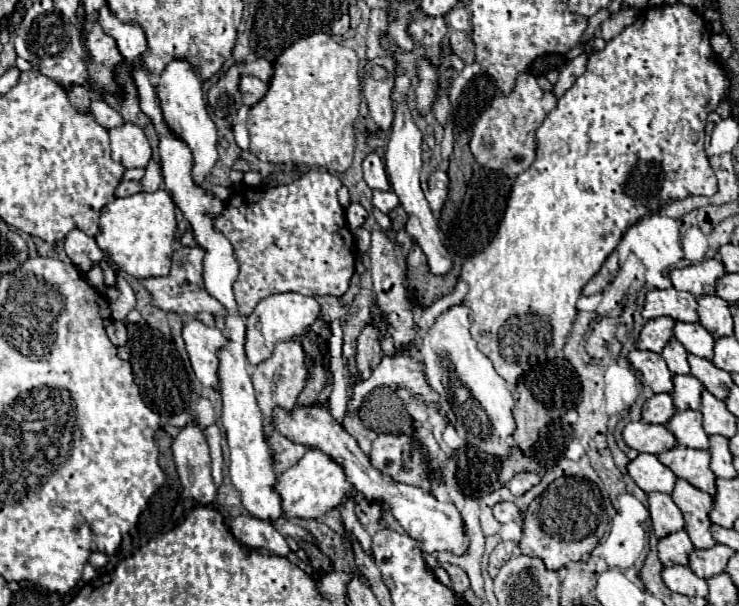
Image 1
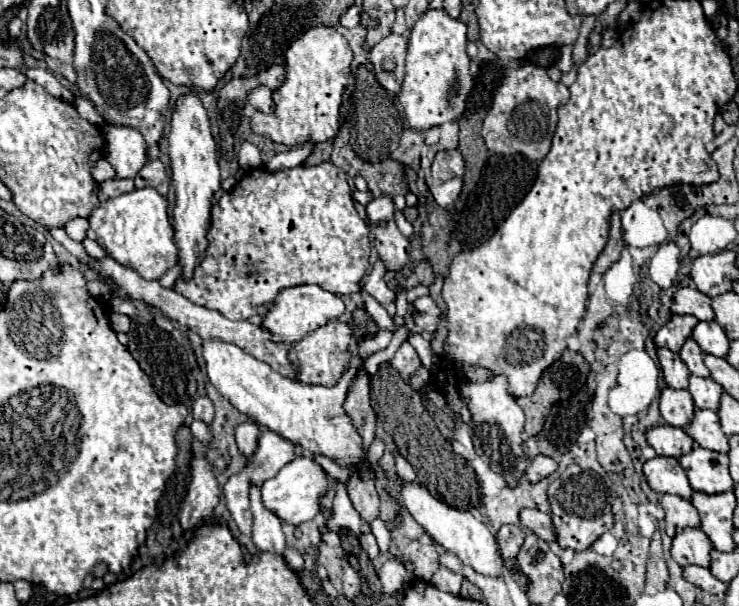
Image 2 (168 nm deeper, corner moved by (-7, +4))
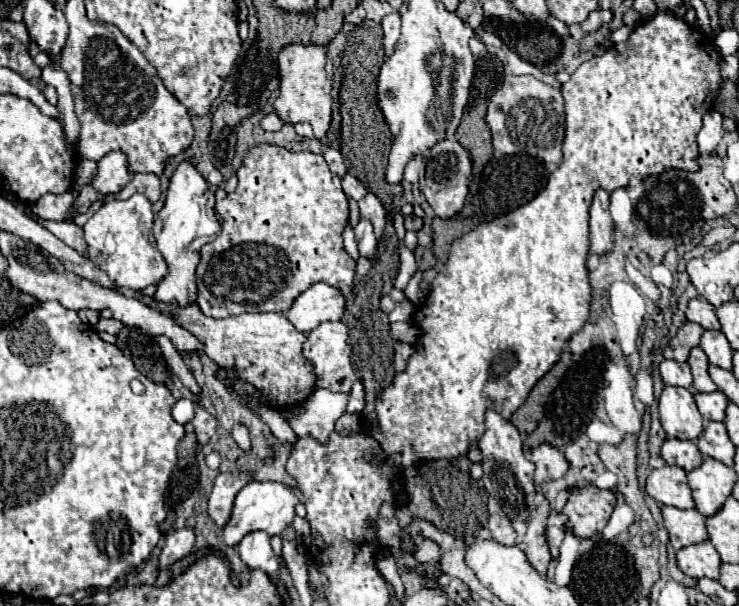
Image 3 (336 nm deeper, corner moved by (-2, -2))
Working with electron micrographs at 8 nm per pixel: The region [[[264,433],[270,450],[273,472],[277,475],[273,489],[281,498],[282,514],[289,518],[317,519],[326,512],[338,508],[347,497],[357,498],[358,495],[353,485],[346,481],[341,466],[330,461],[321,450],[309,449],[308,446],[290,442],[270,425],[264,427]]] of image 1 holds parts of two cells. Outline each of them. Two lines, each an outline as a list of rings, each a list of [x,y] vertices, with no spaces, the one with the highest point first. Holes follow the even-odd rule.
[[[270,425],[264,427],[264,433],[266,433],[266,441],[275,475],[283,474],[292,468],[309,450],[308,446],[297,445],[290,442],[288,438],[282,437],[282,434],[277,433],[277,430],[272,429]]]
[[[309,449],[302,456],[301,460],[292,468],[277,475],[276,482],[273,485],[274,493],[281,498],[282,514],[289,518],[319,518],[338,508],[339,504],[345,502],[347,497],[357,498],[357,493],[346,481],[345,472],[341,466],[330,461],[326,454],[321,450]]]

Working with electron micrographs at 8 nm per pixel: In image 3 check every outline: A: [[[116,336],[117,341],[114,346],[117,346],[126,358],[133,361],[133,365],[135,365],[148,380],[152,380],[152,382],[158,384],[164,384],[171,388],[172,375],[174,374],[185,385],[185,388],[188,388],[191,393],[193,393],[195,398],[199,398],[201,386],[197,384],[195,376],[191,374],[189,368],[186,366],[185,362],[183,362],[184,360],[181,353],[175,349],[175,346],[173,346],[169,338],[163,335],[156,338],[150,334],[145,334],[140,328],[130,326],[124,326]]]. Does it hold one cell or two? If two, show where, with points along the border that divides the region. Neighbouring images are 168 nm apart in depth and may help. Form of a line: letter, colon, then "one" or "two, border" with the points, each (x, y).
A: two, border (157, 338), (157, 345), (162, 358), (172, 374)

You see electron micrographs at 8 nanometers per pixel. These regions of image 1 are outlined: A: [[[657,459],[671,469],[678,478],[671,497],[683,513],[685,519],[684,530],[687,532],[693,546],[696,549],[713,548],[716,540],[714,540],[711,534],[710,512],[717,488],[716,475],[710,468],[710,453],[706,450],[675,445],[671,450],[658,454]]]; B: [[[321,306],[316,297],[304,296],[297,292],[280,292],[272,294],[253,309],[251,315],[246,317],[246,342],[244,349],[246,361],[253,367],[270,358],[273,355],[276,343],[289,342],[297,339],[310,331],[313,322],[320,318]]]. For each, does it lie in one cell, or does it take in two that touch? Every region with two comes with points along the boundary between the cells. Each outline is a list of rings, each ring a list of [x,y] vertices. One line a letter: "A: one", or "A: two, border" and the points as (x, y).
A: two, border (678, 478), (680, 477), (688, 481), (713, 496)
B: one

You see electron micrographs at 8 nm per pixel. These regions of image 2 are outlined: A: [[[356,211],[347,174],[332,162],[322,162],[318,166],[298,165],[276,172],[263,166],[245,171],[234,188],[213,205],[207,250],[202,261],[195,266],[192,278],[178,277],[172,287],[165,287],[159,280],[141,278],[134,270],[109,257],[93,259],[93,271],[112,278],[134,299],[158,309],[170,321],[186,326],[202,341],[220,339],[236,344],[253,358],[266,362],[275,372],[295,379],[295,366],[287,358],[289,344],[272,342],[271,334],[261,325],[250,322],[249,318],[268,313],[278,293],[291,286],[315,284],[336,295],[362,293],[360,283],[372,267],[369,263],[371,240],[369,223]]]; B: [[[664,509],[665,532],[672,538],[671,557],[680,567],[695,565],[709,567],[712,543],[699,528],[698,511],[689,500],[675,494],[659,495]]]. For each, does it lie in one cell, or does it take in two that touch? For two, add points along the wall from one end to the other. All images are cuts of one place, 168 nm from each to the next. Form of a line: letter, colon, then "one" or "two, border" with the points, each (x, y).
A: two, border (171, 287), (194, 303), (219, 311), (232, 320), (248, 320)
B: two, border (698, 527), (689, 526), (684, 528), (673, 539)

